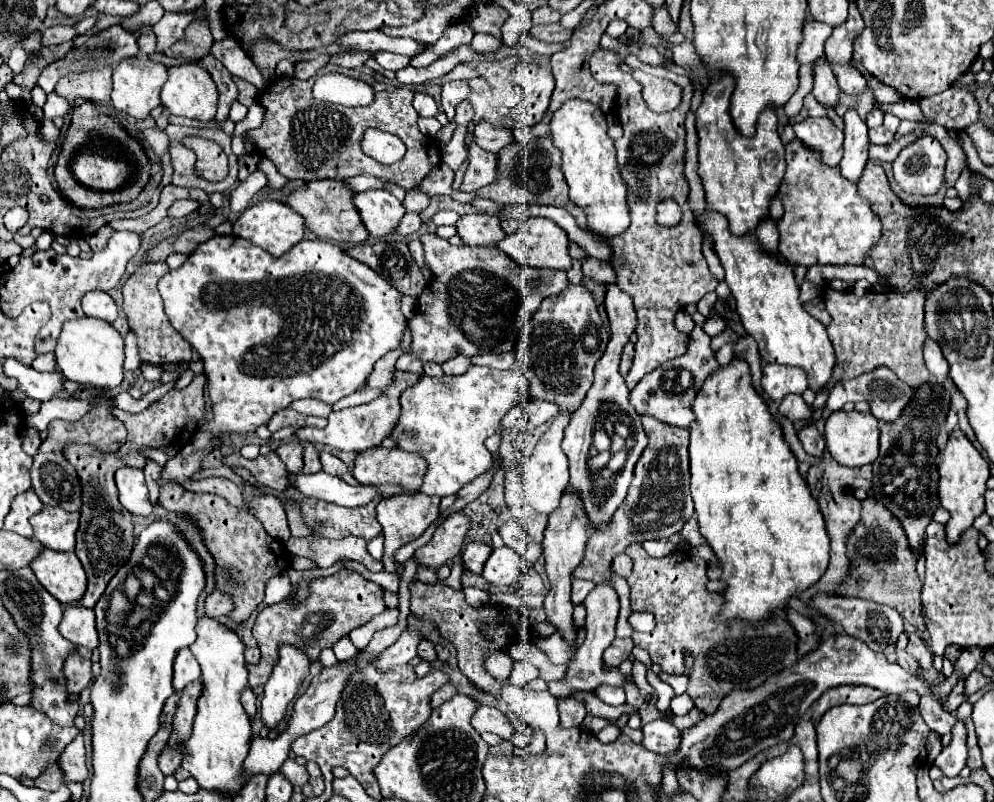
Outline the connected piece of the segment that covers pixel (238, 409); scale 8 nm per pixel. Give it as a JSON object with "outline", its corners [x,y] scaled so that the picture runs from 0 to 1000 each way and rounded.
{"outline":[[[215,293],[213,298],[209,298],[207,303],[201,303],[197,308],[195,315],[189,318],[187,328],[181,330],[179,335],[171,335],[169,343],[165,343],[159,350],[159,363],[165,373],[165,383],[167,383],[167,393],[173,403],[175,410],[179,410],[179,415],[201,440],[203,453],[205,453],[205,465],[209,473],[209,490],[211,490],[211,500],[213,500],[213,512],[215,512],[215,522],[211,530],[205,530],[199,540],[195,540],[193,552],[187,555],[173,575],[169,575],[169,580],[163,587],[163,597],[161,602],[173,600],[173,602],[185,602],[187,597],[191,597],[193,590],[197,590],[207,567],[211,567],[209,555],[213,545],[221,545],[223,540],[252,540],[258,537],[260,530],[270,527],[272,520],[290,507],[294,500],[298,498],[322,498],[330,505],[336,505],[340,498],[356,490],[358,485],[362,485],[366,480],[366,473],[374,465],[376,453],[390,438],[398,435],[404,425],[406,418],[406,408],[408,408],[408,395],[402,388],[402,365],[388,353],[378,338],[374,338],[370,330],[354,323],[348,318],[348,313],[332,300],[324,300],[324,298],[316,298],[316,300],[302,300],[298,308],[294,308],[290,315],[286,315],[284,320],[274,320],[272,315],[268,315],[266,310],[262,310],[260,305],[254,305],[254,300],[237,296],[237,293]]]}

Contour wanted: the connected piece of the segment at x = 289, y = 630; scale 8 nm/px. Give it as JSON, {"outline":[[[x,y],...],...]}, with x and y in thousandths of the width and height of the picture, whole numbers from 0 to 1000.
{"outline":[[[342,709],[332,719],[318,722],[314,724],[312,734],[314,734],[314,742],[310,744],[310,749],[302,754],[282,749],[262,762],[254,789],[264,812],[264,822],[260,829],[249,829],[249,857],[256,859],[270,849],[274,832],[278,829],[278,822],[280,822],[282,802],[292,802],[304,809],[316,824],[320,822],[324,809],[334,807],[340,797],[348,794],[354,784],[368,779],[376,767],[382,767],[388,759],[388,752],[384,744],[386,734],[380,727],[366,722],[362,714],[354,709]]]}

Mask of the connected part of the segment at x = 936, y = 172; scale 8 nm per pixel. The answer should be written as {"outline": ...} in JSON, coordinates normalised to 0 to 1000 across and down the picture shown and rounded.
{"outline":[[[926,171],[897,203],[901,228],[918,243],[940,243],[950,231],[952,191],[938,171]]]}

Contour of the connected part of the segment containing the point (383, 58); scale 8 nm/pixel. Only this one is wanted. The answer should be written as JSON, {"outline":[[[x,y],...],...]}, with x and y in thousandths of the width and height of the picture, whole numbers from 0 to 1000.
{"outline":[[[378,64],[376,66],[378,76],[386,84],[386,86],[392,86],[392,89],[398,89],[398,86],[404,86],[410,81],[412,71],[404,71],[404,69],[396,69],[396,66],[390,66],[390,64]]]}

